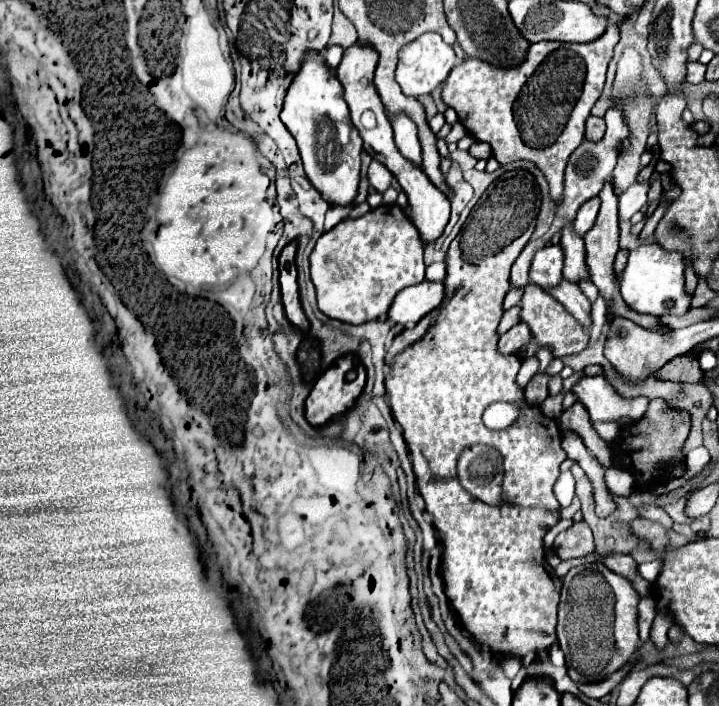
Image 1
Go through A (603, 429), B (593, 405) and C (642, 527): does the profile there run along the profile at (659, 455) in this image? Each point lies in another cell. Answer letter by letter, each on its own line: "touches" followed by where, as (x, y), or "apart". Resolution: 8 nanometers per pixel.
A: touches (615, 435)
B: touches (643, 413)
C: apart

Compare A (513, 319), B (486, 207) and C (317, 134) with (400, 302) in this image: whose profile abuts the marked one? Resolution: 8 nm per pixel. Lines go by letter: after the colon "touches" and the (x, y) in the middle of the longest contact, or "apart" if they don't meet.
A: apart
B: touches (430, 310)
C: apart

